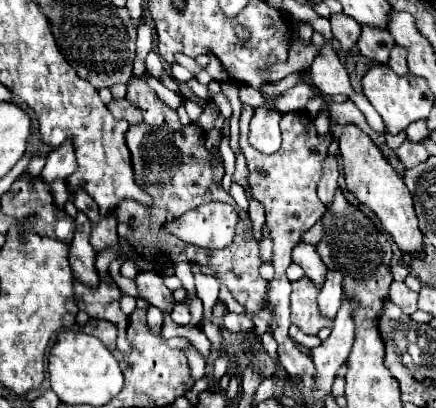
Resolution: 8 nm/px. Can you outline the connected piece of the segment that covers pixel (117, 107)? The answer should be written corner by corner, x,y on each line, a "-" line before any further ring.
112,98
110,104
108,104
108,110
112,112
114,118
128,120
128,124
136,124
136,122
142,120
140,108
136,108
134,104
130,104
128,98

